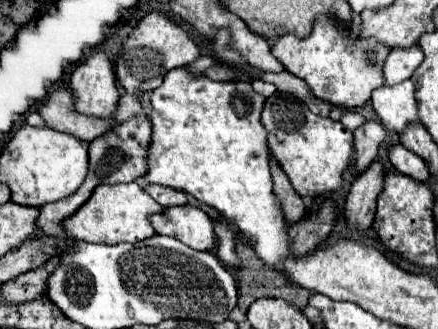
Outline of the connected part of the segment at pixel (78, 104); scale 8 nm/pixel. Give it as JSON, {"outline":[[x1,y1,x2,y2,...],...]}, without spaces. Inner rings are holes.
{"outline":[[101,50,75,68,69,88,73,92,73,110,91,118,111,120,121,98,113,64]]}

